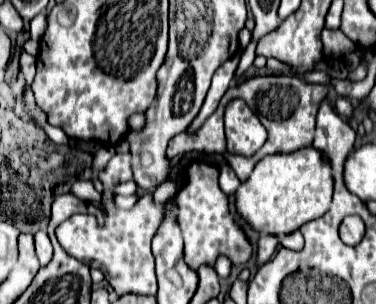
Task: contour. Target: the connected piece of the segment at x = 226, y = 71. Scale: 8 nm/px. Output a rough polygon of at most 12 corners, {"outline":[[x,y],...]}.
{"outline":[[230,58],[216,70],[212,86],[186,132],[198,132],[204,120],[218,108],[232,84],[240,58]]}

